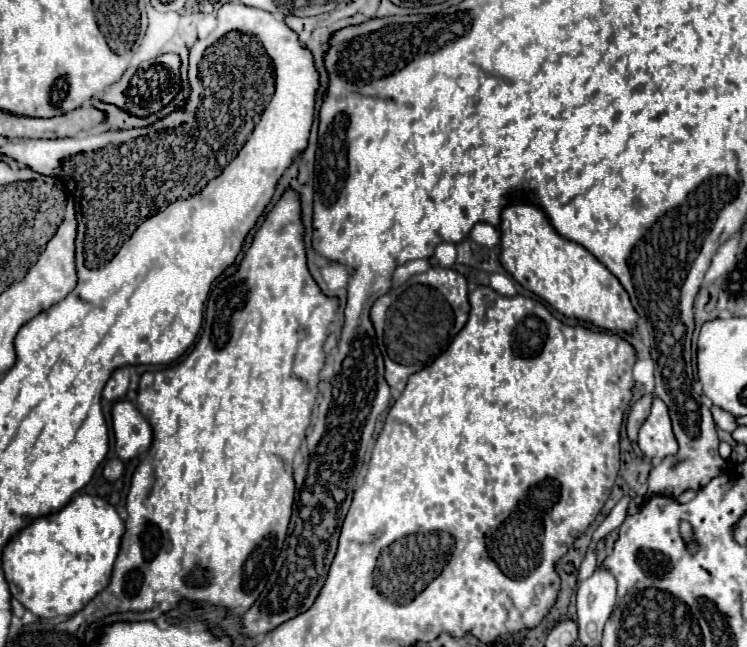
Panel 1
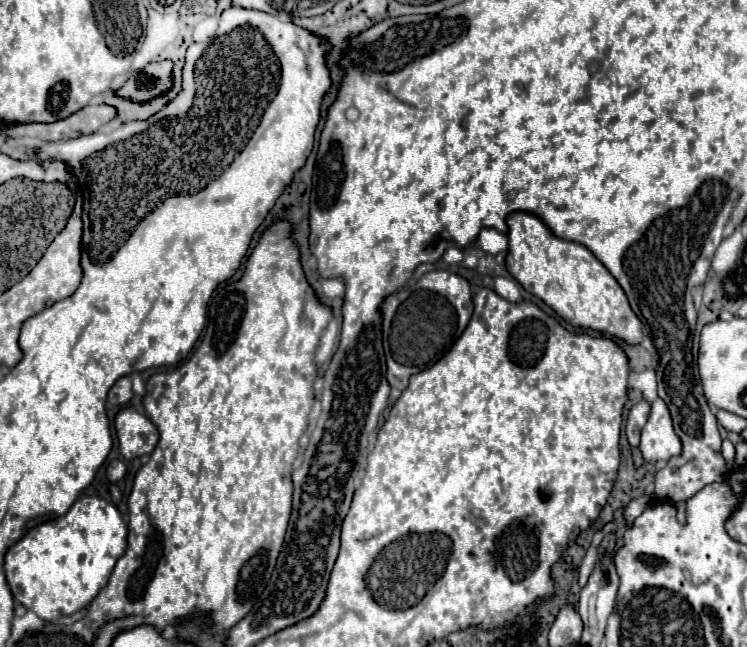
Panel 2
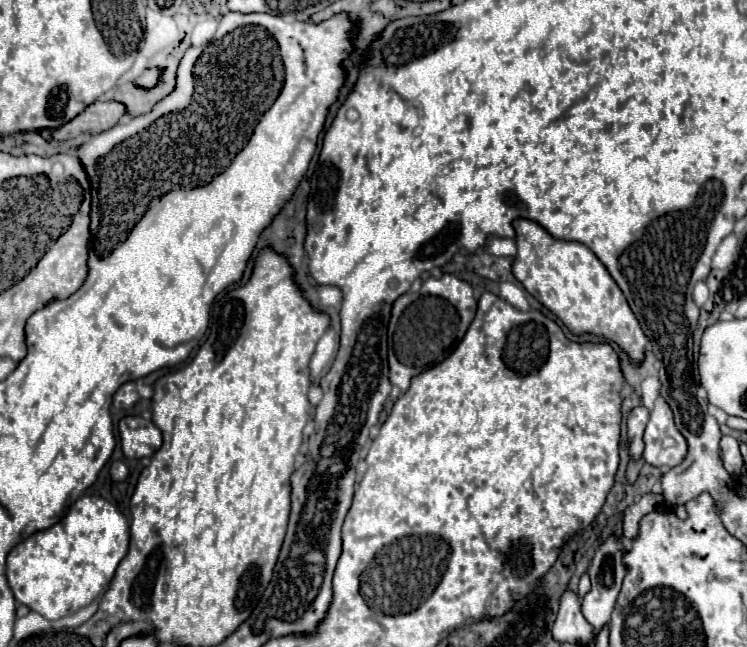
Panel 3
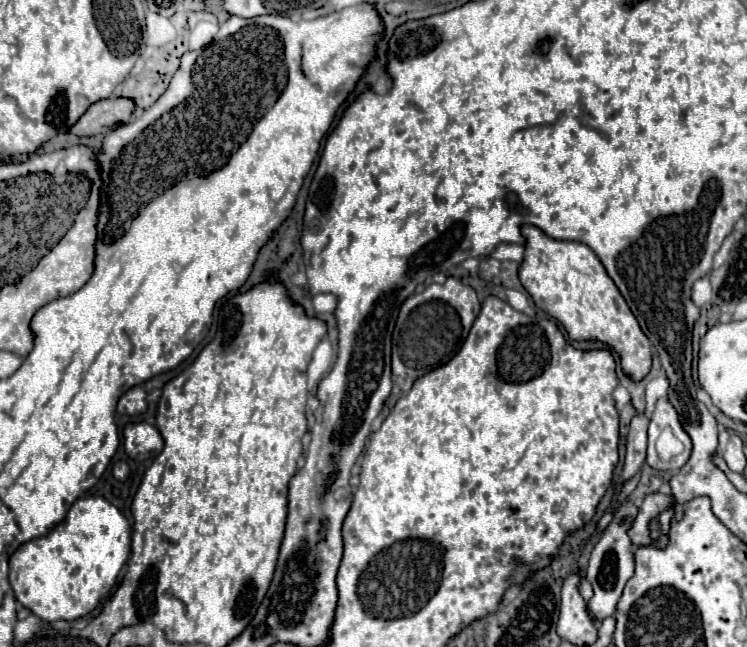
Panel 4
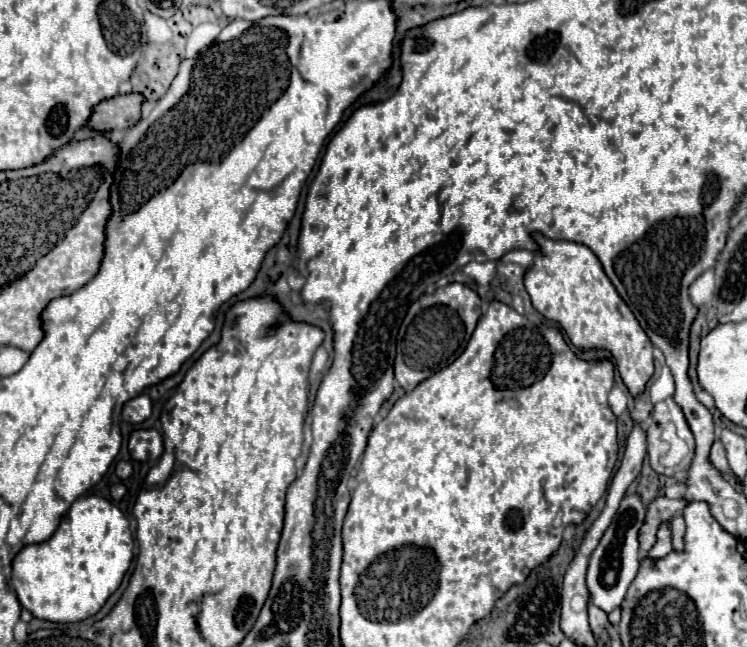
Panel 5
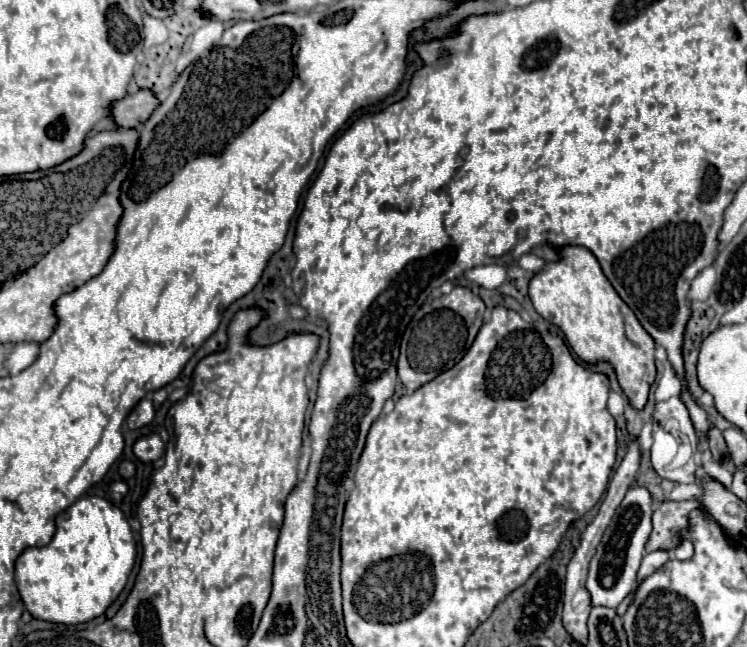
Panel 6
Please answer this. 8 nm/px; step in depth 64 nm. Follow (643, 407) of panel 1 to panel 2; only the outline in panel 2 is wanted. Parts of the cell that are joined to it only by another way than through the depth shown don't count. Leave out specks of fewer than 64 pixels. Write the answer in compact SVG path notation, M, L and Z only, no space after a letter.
M640 400L638 404L630 408L628 420L626 420L626 436L628 436L630 446L638 446L640 432L648 420L648 412L650 412L650 404L646 400Z

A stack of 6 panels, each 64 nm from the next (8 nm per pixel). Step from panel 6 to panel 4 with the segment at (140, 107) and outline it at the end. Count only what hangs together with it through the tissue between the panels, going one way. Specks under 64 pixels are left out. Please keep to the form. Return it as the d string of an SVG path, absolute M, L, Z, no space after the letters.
M106 98L94 102L84 116L68 130L76 136L102 136L120 124L128 122L134 112L134 102L128 98Z

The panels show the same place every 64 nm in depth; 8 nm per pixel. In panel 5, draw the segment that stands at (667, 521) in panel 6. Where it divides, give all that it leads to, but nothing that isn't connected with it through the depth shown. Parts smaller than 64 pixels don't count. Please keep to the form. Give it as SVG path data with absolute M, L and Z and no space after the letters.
M658 496L646 506L648 512L646 512L644 524L640 528L640 550L642 552L648 552L654 546L658 526L664 520L672 520L676 510L682 510L686 504L688 504L686 500L672 500L672 498L666 498L666 496Z

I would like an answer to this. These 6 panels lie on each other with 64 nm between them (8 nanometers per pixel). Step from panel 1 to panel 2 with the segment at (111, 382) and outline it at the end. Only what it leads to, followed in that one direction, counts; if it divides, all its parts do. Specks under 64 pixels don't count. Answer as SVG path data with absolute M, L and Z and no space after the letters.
M122 376L108 390L108 402L112 406L126 406L130 402L130 398L132 398L132 382L130 382L130 376Z

